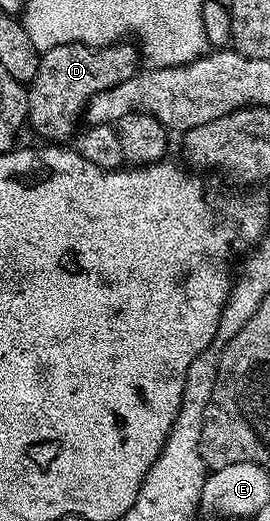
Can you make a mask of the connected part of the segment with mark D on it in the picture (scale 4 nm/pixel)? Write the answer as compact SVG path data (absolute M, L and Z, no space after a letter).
M129 41L114 43L111 47L88 47L82 43L68 43L47 49L41 56L39 69L32 83L27 87L28 126L33 126L45 141L72 140L78 130L77 119L79 123L89 99L103 93L105 89L119 85L119 81L136 75L139 70L137 59L139 63L138 48Z

